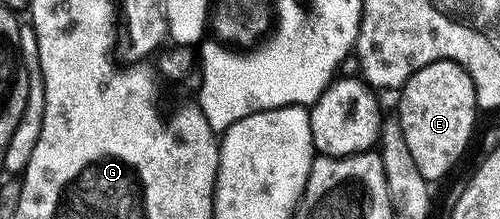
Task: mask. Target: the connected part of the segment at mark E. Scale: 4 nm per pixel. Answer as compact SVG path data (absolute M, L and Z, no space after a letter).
M456 62L426 64L404 83L400 94L398 117L406 148L418 164L418 172L429 184L436 184L452 170L452 165L464 154L472 129L476 126L476 93L470 76Z

